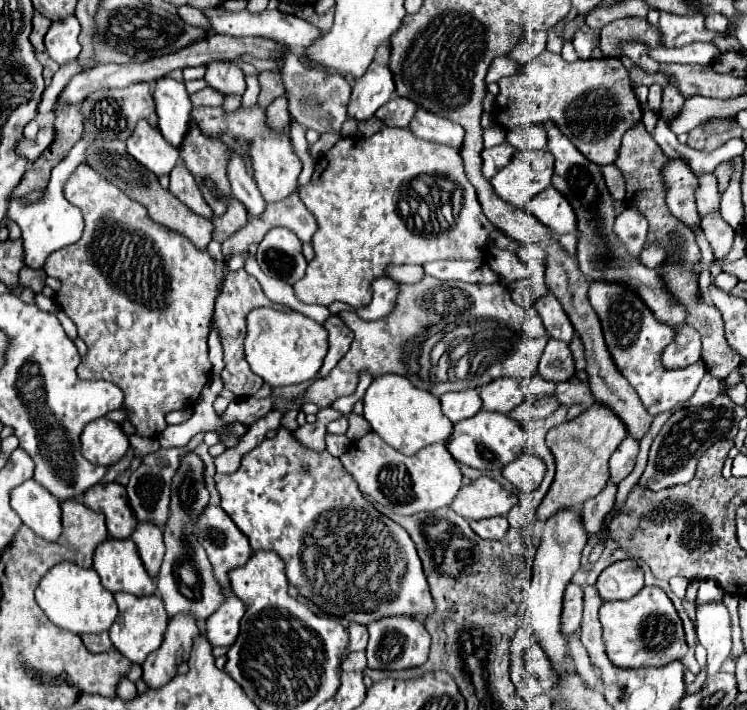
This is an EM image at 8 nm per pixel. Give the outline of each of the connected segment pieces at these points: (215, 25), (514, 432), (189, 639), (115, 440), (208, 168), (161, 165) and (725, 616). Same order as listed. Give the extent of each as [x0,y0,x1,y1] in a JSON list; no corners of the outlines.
[[203,7,319,51],[447,409,527,471],[143,613,199,687],[81,417,129,467],[181,123,231,199],[127,119,179,177],[697,603,731,673]]

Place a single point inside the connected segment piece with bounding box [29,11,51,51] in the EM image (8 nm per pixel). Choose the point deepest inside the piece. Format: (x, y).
(40, 24)

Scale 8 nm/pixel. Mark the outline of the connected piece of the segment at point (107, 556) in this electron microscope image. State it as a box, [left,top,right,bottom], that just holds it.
[93,539,155,595]

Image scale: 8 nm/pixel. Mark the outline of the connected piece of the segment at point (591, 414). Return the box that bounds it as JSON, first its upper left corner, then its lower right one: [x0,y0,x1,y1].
[535,403,627,523]

